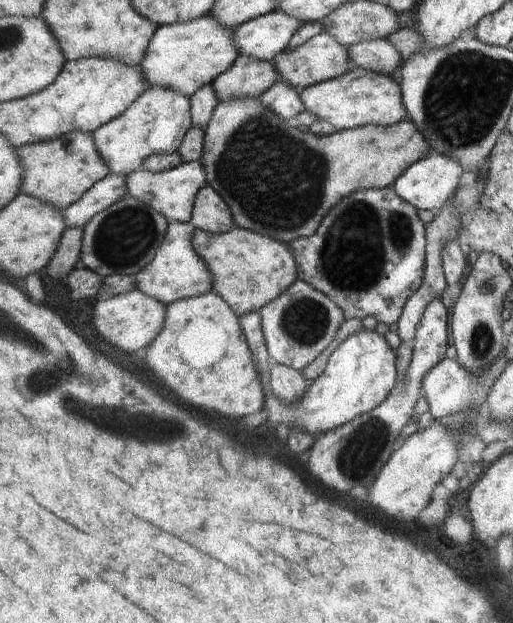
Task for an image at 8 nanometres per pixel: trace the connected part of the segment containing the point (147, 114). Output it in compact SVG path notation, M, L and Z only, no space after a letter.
M167 87L148 88L133 105L127 109L127 113L121 117L101 126L93 135L95 147L102 154L103 161L109 167L109 175L123 175L127 177L131 172L141 170L144 161L152 155L174 154L181 149L184 136L193 127L191 117L191 98L181 95L179 91L167 89Z

